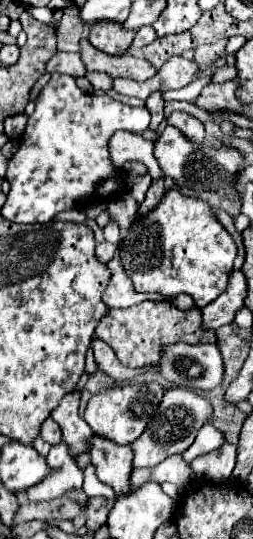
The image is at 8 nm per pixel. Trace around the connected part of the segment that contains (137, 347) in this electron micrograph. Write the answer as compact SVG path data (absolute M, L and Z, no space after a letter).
M144 301L128 309L110 309L108 315L100 319L96 327L96 337L106 341L114 349L118 359L134 369L156 363L160 359L160 349L168 343L216 343L214 331L202 329L200 309L180 311L168 301Z

